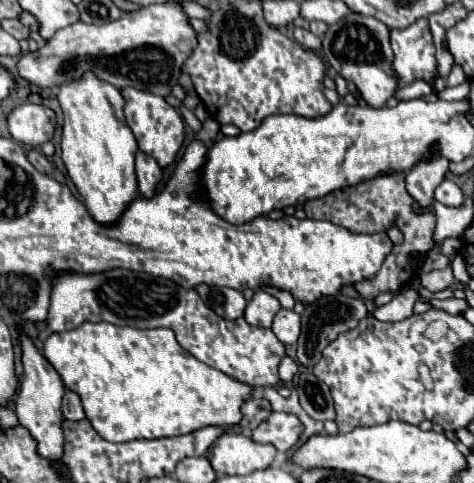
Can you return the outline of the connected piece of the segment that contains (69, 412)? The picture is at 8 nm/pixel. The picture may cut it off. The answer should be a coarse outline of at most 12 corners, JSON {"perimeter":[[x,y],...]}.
{"perimeter":[[65,390],[63,416],[67,420],[85,418],[81,398]]}

